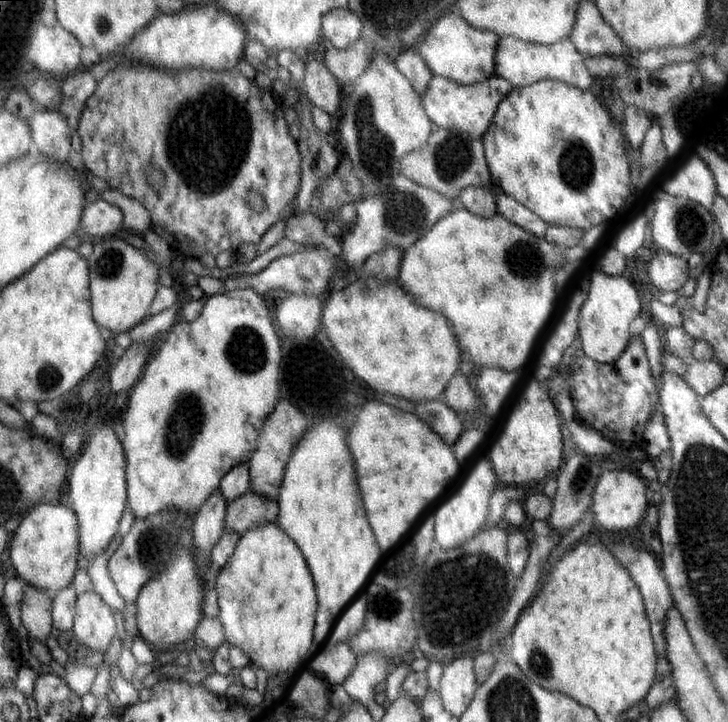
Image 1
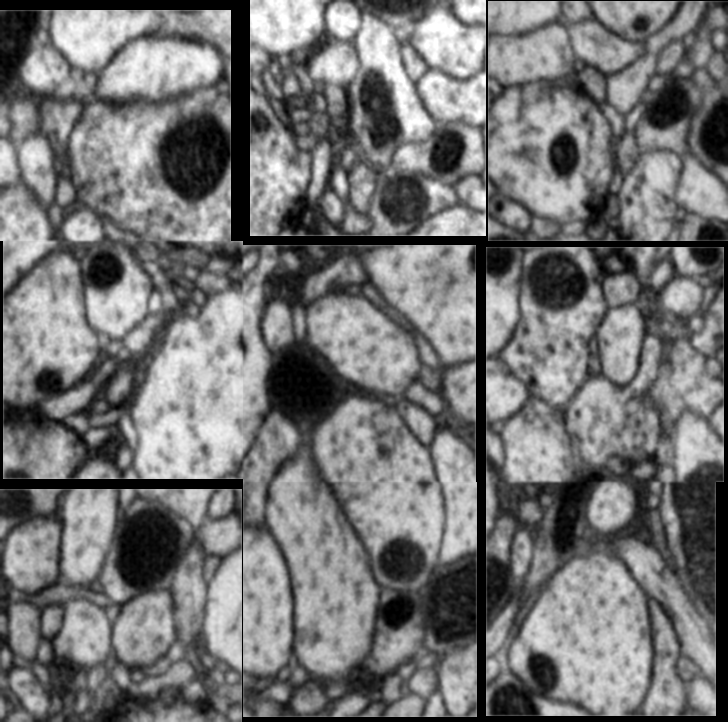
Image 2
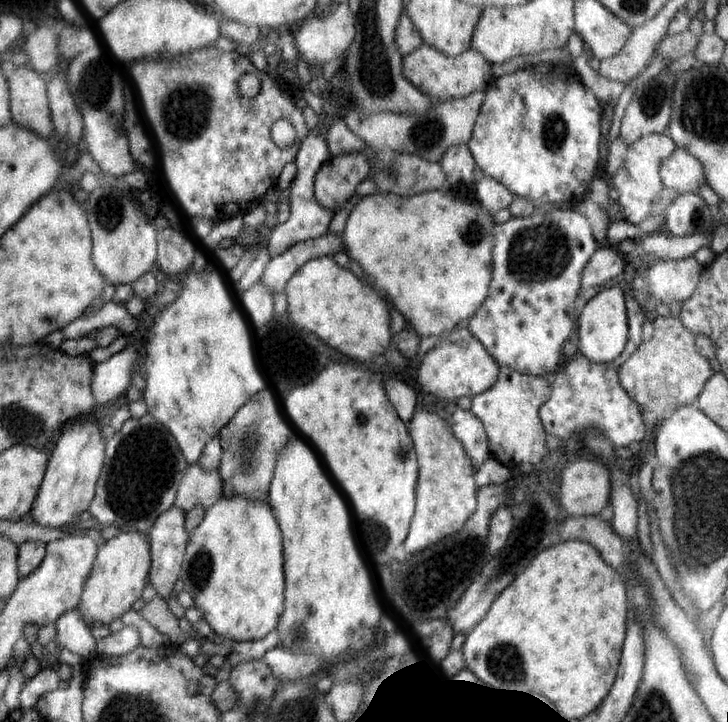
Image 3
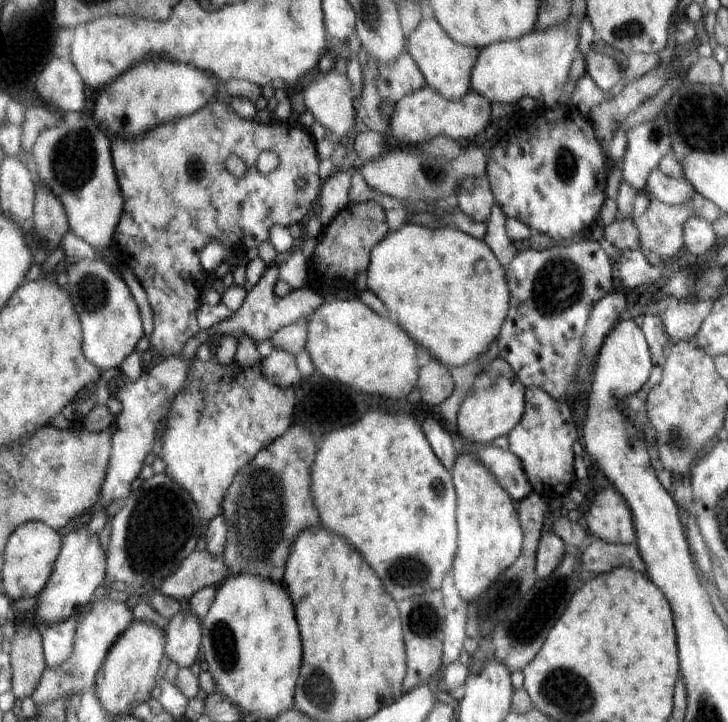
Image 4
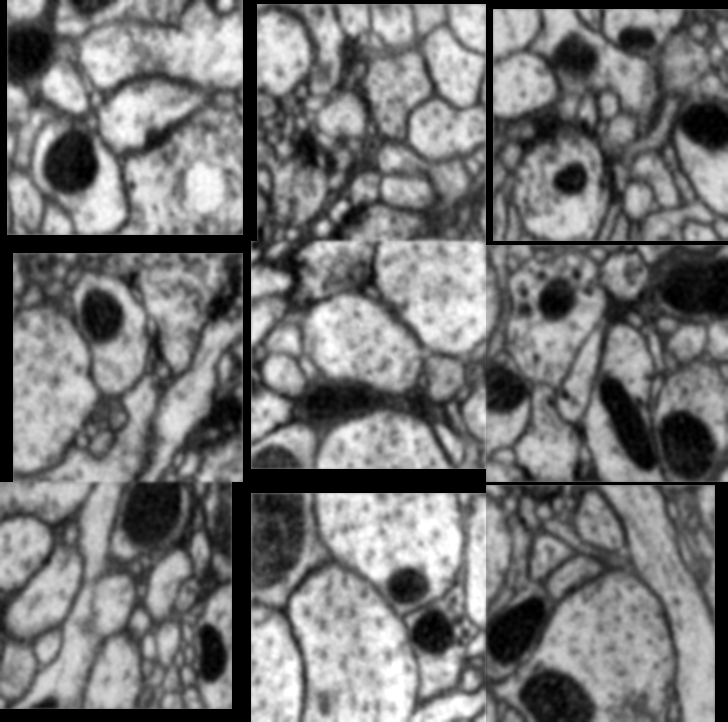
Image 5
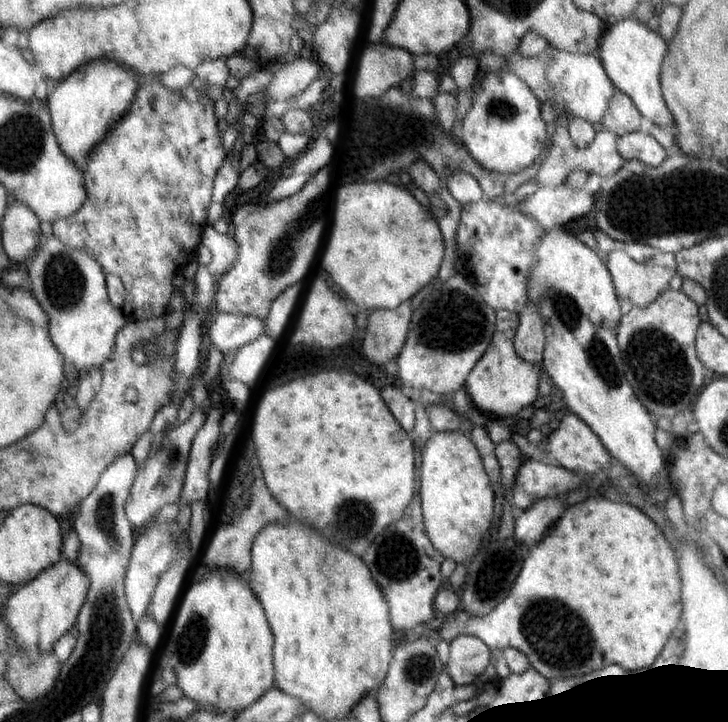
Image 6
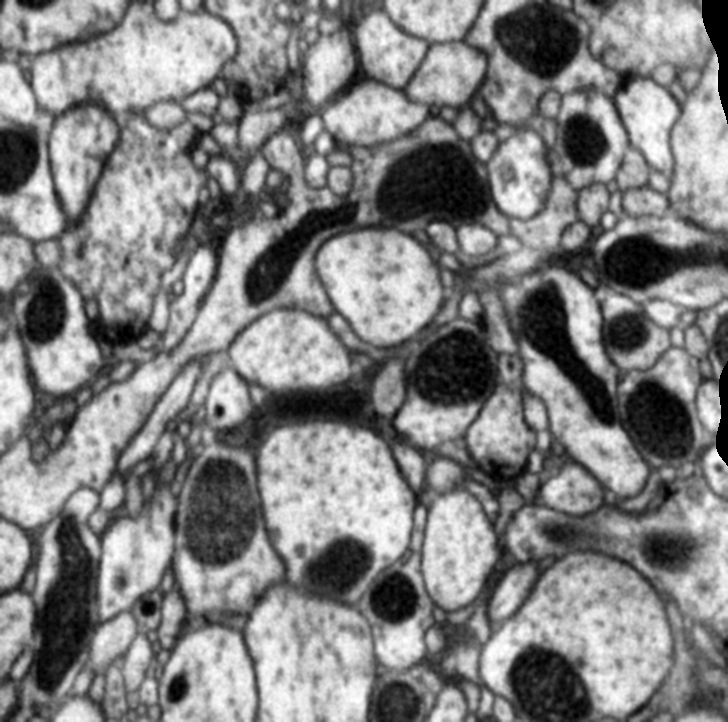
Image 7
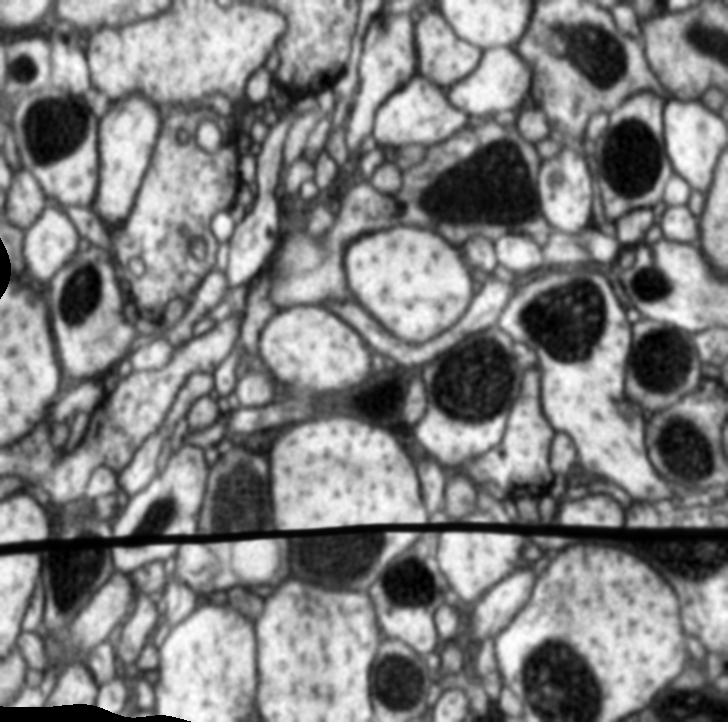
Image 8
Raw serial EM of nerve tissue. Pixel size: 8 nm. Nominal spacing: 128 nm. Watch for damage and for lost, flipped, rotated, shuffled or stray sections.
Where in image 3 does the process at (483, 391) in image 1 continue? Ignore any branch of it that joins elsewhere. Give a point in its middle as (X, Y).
(459, 368)

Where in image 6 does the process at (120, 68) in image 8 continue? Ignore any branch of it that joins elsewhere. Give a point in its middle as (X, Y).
(156, 31)

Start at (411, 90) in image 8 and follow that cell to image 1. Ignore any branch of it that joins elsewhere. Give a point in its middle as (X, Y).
(472, 110)

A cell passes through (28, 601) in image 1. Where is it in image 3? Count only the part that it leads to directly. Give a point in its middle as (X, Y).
(2, 575)

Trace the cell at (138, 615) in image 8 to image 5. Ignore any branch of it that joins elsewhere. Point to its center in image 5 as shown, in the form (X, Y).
(169, 639)

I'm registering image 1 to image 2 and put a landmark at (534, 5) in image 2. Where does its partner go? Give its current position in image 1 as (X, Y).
(542, 13)

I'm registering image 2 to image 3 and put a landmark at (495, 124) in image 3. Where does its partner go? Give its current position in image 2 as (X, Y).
(506, 155)

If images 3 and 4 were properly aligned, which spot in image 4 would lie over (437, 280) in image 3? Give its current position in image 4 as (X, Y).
(465, 309)

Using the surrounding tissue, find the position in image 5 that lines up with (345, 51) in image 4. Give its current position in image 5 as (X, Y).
(358, 55)

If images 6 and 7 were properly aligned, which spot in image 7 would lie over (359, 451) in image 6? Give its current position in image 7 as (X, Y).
(365, 490)

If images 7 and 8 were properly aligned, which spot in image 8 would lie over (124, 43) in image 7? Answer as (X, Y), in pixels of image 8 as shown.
(183, 16)

